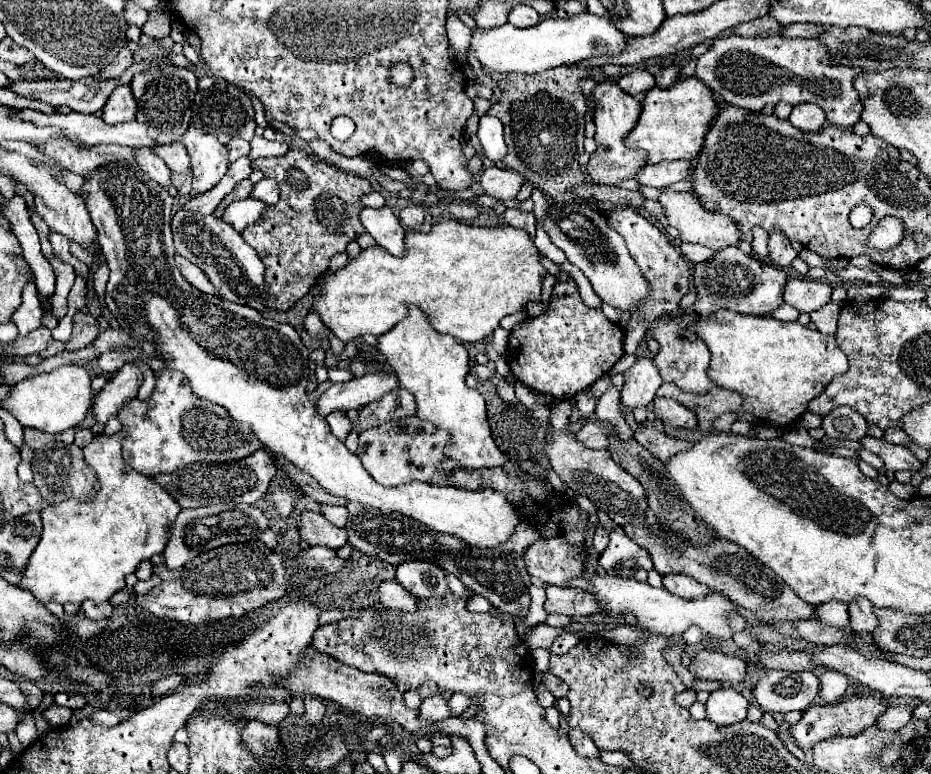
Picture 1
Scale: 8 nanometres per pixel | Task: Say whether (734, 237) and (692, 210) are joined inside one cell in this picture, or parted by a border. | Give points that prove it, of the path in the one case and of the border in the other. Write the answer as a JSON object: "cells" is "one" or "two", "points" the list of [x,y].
{"cells":"one","points":[[709,228]]}

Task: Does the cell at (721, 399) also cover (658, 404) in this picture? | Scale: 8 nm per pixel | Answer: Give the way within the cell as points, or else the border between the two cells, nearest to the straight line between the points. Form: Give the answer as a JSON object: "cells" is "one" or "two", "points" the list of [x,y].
{"cells":"two","points":[[657,397],[671,398],[677,400],[680,404],[686,406],[686,408],[692,410],[692,412],[696,414],[696,418],[698,419],[697,430]]}

